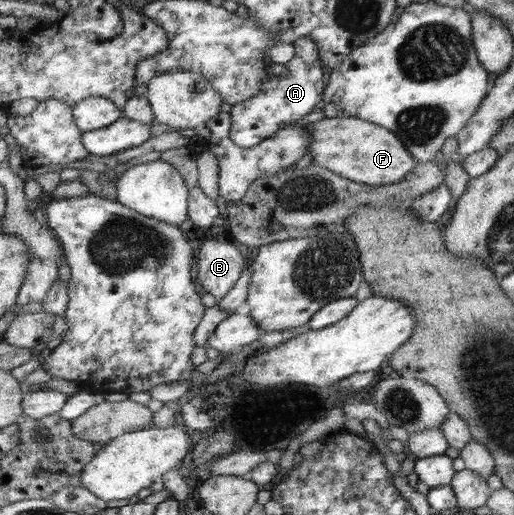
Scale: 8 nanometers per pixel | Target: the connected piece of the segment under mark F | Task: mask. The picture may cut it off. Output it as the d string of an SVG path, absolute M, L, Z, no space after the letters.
M324 117L305 127L311 134L309 153L313 158L312 163L353 182L372 186L399 183L419 165L395 131L374 122L366 122L358 117Z

